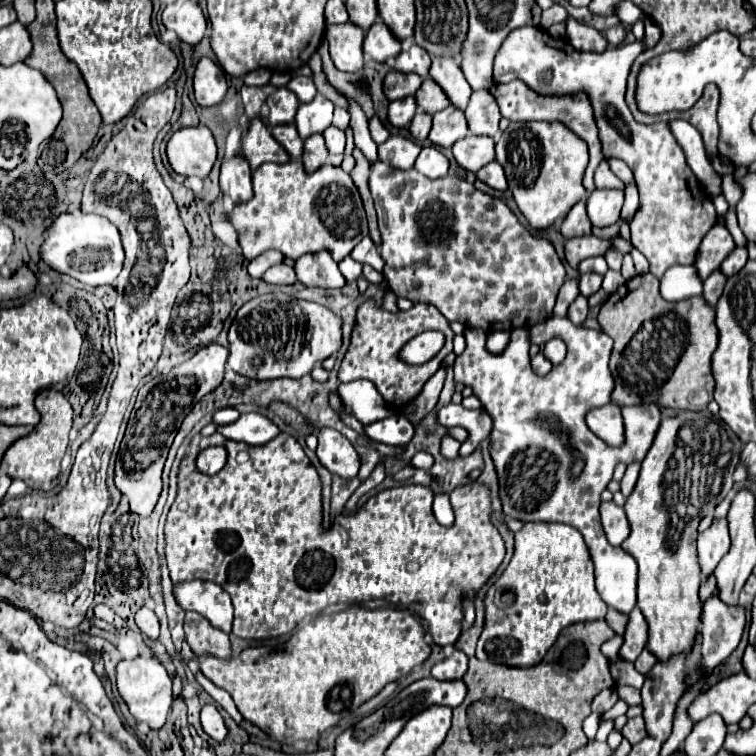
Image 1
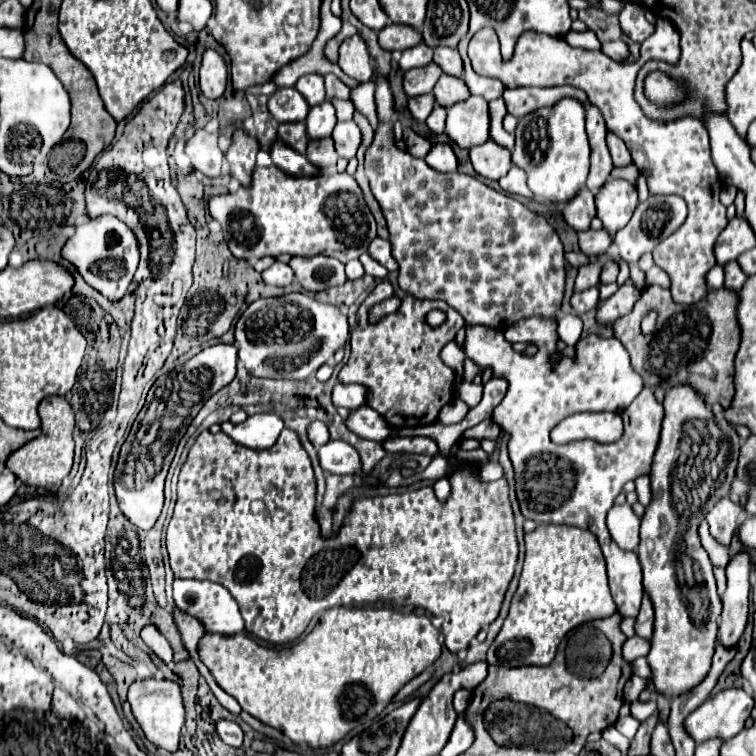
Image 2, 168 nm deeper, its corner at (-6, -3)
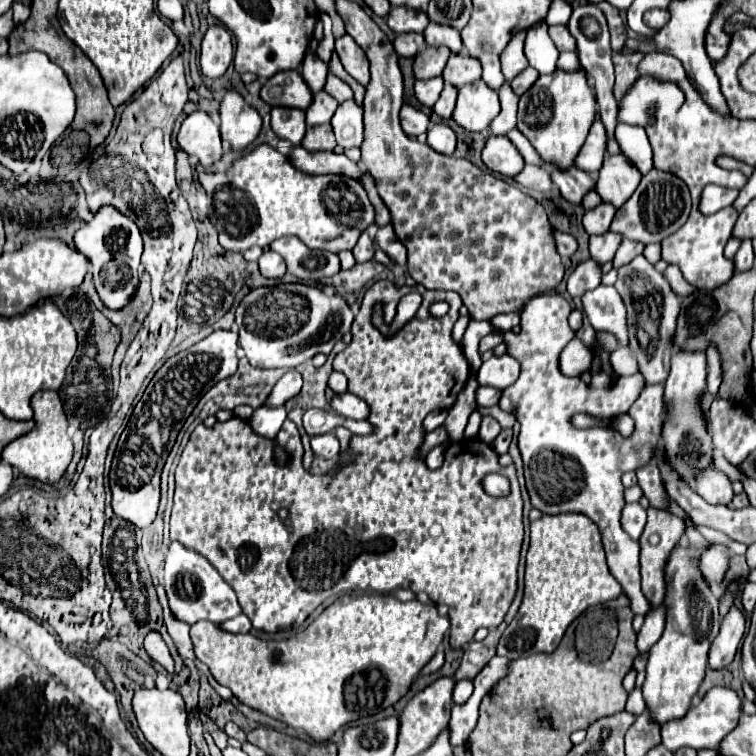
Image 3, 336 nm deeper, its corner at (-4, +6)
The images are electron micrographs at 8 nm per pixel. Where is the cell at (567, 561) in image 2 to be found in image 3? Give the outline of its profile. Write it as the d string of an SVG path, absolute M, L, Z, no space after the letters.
M583 513L543 515L531 523L531 545L525 567L525 595L515 621L503 631L497 653L519 659L533 653L551 653L567 627L591 605L605 603L623 593L609 573L599 527Z

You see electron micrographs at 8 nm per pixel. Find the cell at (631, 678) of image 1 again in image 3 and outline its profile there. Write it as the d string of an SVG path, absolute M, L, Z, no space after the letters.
M713 687L703 699L699 705L693 705L691 711L683 717L683 719L677 719L677 721L671 721L671 723L665 723L661 727L661 743L671 751L675 753L677 749L681 747L691 747L695 751L699 749L717 749L721 739L731 733L737 725L737 719L739 719L739 713L741 713L741 699L737 697L735 691L731 689L723 689L723 687Z

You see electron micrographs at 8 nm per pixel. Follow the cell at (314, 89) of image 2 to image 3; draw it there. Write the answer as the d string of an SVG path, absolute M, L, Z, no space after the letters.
M309 53L303 61L301 67L303 79L309 83L311 91L321 91L325 85L325 75L327 75L327 63L323 59L317 59L315 53Z

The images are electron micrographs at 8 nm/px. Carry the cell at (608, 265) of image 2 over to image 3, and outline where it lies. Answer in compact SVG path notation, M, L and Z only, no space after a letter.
M623 239L615 259L613 259L613 267L621 267L625 263L629 263L631 259L635 259L637 255L641 255L645 249L645 243L633 243L631 239Z

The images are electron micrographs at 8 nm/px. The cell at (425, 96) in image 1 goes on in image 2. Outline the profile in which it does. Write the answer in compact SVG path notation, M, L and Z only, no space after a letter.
M443 74L433 88L433 96L435 96L437 104L443 104L443 108L451 108L451 104L467 100L469 90L461 78L453 78L453 76Z

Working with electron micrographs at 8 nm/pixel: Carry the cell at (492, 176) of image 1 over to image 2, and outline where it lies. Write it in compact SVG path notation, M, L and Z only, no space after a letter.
M511 166L511 172L507 172L507 176L499 178L499 186L507 192L507 194L519 194L519 196L531 196L527 184L525 184L525 174L517 168Z

